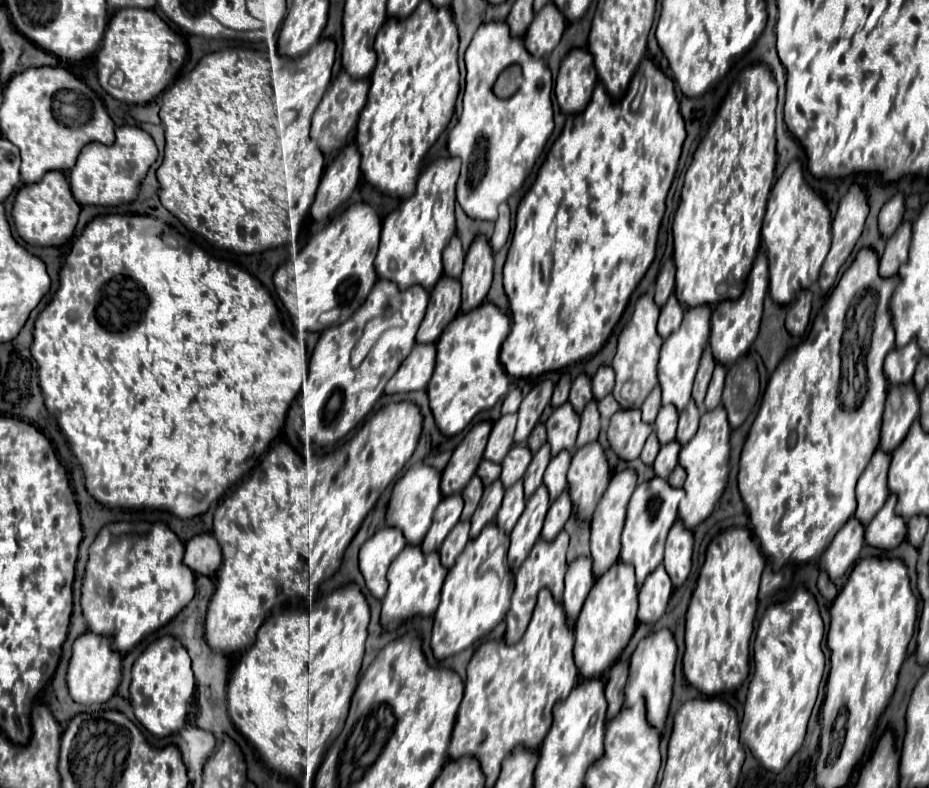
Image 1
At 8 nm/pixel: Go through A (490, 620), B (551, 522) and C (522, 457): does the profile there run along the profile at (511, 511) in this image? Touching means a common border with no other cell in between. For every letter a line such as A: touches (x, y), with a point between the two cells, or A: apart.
A: touches (501, 528)
B: apart
C: touches (513, 484)

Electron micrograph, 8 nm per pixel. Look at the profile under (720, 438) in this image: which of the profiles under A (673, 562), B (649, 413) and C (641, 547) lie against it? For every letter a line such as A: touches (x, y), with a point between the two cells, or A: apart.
A: touches (684, 525)
B: apart
C: touches (680, 502)

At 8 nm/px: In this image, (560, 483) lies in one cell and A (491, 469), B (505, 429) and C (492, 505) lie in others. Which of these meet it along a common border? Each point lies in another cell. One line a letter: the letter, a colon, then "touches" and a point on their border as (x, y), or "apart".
A: apart
B: apart
C: apart

